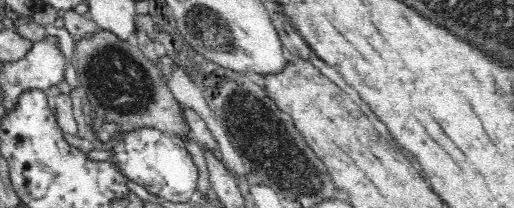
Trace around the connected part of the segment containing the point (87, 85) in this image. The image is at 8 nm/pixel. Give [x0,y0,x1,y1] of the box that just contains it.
[75,28,191,144]

